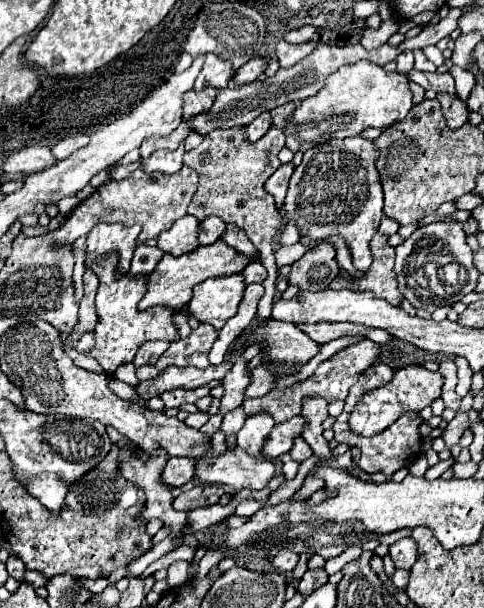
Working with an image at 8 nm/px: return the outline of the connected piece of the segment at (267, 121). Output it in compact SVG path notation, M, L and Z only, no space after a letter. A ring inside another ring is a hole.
M261 113L249 127L245 127L245 133L247 133L247 139L249 139L249 141L257 141L257 139L261 139L269 129L271 129L271 115L269 115L269 113Z

